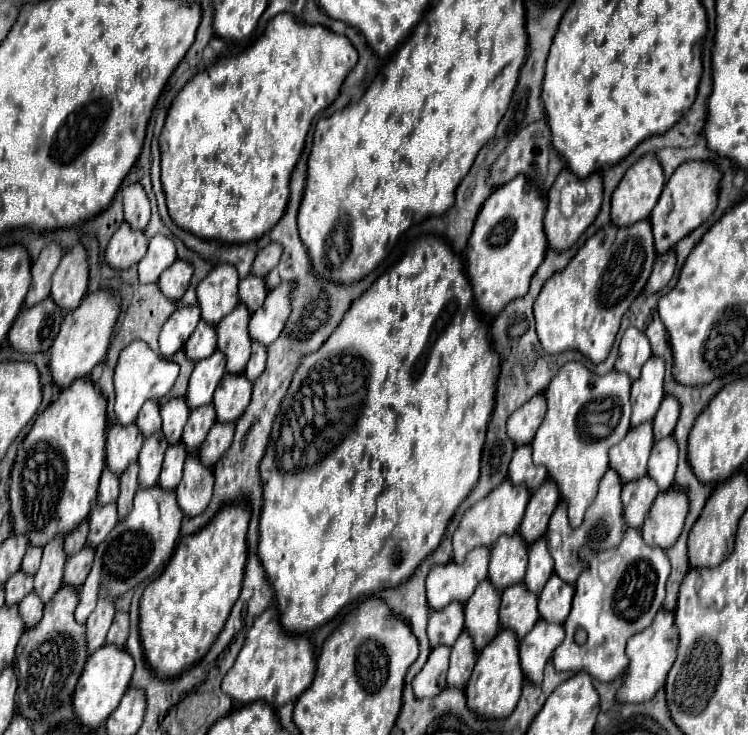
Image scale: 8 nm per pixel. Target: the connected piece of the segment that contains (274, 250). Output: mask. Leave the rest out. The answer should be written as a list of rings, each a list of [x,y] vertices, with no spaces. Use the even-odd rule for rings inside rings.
[[[269,243],[267,247],[263,247],[263,249],[257,253],[257,257],[255,257],[255,261],[253,261],[251,273],[253,273],[253,275],[259,275],[259,277],[267,277],[269,271],[279,263],[281,255],[283,255],[283,247],[281,247],[279,243]]]

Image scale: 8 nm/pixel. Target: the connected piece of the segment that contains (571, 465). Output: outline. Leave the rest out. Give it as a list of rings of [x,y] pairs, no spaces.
[[[565,363],[545,389],[547,415],[531,443],[533,459],[547,467],[549,477],[557,481],[567,499],[569,485],[569,523],[579,527],[587,507],[593,503],[599,481],[609,467],[607,453],[629,431],[631,379],[619,371],[593,375],[583,363]]]

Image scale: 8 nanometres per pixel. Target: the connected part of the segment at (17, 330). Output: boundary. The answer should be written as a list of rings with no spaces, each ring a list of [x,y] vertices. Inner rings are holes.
[[[47,297],[43,303],[37,303],[33,307],[25,307],[11,331],[9,331],[9,343],[19,353],[39,353],[47,351],[59,333],[63,321],[63,311],[55,305],[51,297]]]

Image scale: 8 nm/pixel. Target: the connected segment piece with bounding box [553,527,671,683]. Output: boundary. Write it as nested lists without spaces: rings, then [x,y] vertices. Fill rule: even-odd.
[[[633,527],[625,531],[625,537],[617,551],[589,555],[589,569],[575,583],[575,599],[565,627],[565,639],[553,653],[553,665],[557,671],[587,671],[601,683],[623,677],[629,665],[625,655],[625,641],[651,625],[657,611],[663,607],[665,583],[671,573],[669,559],[659,547],[647,547],[641,533]],[[605,573],[609,577],[605,581]],[[577,629],[587,633],[583,647],[577,647],[573,635]],[[573,651],[577,659],[573,657]],[[585,651],[585,653],[583,653]]]

